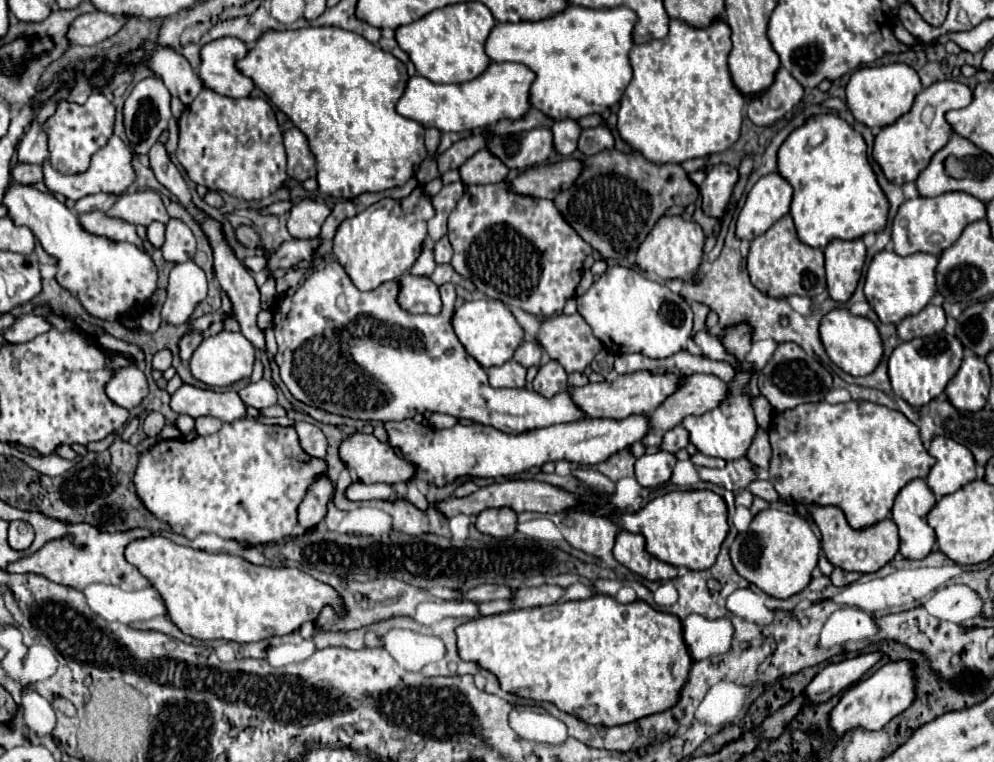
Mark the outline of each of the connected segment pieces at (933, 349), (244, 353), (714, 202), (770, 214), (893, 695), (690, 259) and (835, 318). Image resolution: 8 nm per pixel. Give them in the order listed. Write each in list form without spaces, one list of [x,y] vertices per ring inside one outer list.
[[[948,333],[918,337],[918,339],[900,343],[888,361],[888,375],[892,381],[892,389],[898,397],[902,397],[904,401],[908,401],[914,407],[928,405],[932,399],[936,399],[940,393],[944,393],[948,381],[960,369],[962,357],[964,357],[964,349],[962,349],[960,341]]]
[[[220,331],[214,337],[204,337],[200,347],[194,351],[190,359],[190,373],[194,379],[208,387],[228,387],[252,375],[254,367],[254,345],[242,333]]]
[[[716,165],[706,175],[704,183],[700,185],[700,195],[702,195],[702,211],[708,217],[716,219],[724,217],[738,179],[740,179],[738,169],[730,165]]]
[[[770,173],[762,177],[752,187],[744,207],[738,213],[738,239],[752,241],[754,237],[768,231],[780,217],[790,213],[792,193],[792,185],[784,177],[780,177],[780,173]]]
[[[896,661],[886,663],[878,671],[874,671],[868,679],[860,679],[856,685],[844,691],[842,699],[830,713],[830,725],[836,737],[842,737],[846,731],[854,727],[864,727],[878,731],[882,729],[892,717],[900,715],[904,709],[908,709],[914,701],[914,675],[912,675],[912,663],[908,661]]]
[[[680,215],[676,217],[660,217],[660,221],[654,225],[652,233],[646,237],[646,241],[638,247],[636,265],[644,273],[652,273],[658,279],[682,279],[692,281],[692,277],[698,273],[704,257],[704,231],[696,221],[684,221]]]
[[[848,309],[830,311],[820,323],[820,337],[822,337],[822,343],[824,343],[826,353],[832,359],[832,363],[854,377],[870,375],[878,367],[882,353],[884,353],[882,337],[878,333],[876,325],[866,317],[852,315]]]

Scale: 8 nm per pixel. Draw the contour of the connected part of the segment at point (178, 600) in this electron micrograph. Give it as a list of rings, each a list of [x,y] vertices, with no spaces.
[[[160,535],[132,541],[126,547],[126,561],[132,563],[162,595],[168,607],[168,617],[178,625],[178,629],[202,641],[226,639],[236,643],[256,643],[274,635],[288,635],[298,631],[304,623],[314,623],[326,605],[330,605],[340,617],[346,615],[344,599],[334,587],[292,567],[256,567],[242,557],[182,547]]]

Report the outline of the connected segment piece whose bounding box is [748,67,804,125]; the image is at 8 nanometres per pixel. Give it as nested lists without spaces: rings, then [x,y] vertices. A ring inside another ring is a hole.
[[[780,67],[772,87],[760,97],[748,101],[748,117],[754,125],[772,125],[800,103],[802,93],[802,85]]]

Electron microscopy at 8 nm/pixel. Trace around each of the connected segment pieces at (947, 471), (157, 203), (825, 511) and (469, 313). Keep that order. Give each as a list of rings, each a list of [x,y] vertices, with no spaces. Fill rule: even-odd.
[[[934,437],[928,453],[936,459],[936,465],[928,475],[928,487],[938,499],[976,479],[974,457],[964,445],[948,437]]]
[[[138,191],[120,195],[112,205],[112,215],[132,225],[144,225],[144,227],[148,227],[152,221],[160,223],[170,221],[166,207],[156,191]]]
[[[812,505],[810,517],[814,519],[816,527],[822,533],[824,553],[834,567],[840,567],[844,571],[874,573],[874,571],[882,569],[886,563],[890,563],[894,559],[894,555],[898,553],[898,529],[896,529],[896,523],[892,519],[884,519],[868,529],[856,531],[846,523],[846,517],[838,507]],[[860,551],[862,551],[862,555],[860,555]]]
[[[474,299],[464,305],[460,305],[454,311],[452,317],[454,331],[464,345],[464,349],[482,365],[482,367],[492,367],[492,365],[504,365],[506,361],[512,359],[514,351],[520,347],[524,331],[518,325],[516,317],[512,311],[496,299]]]

